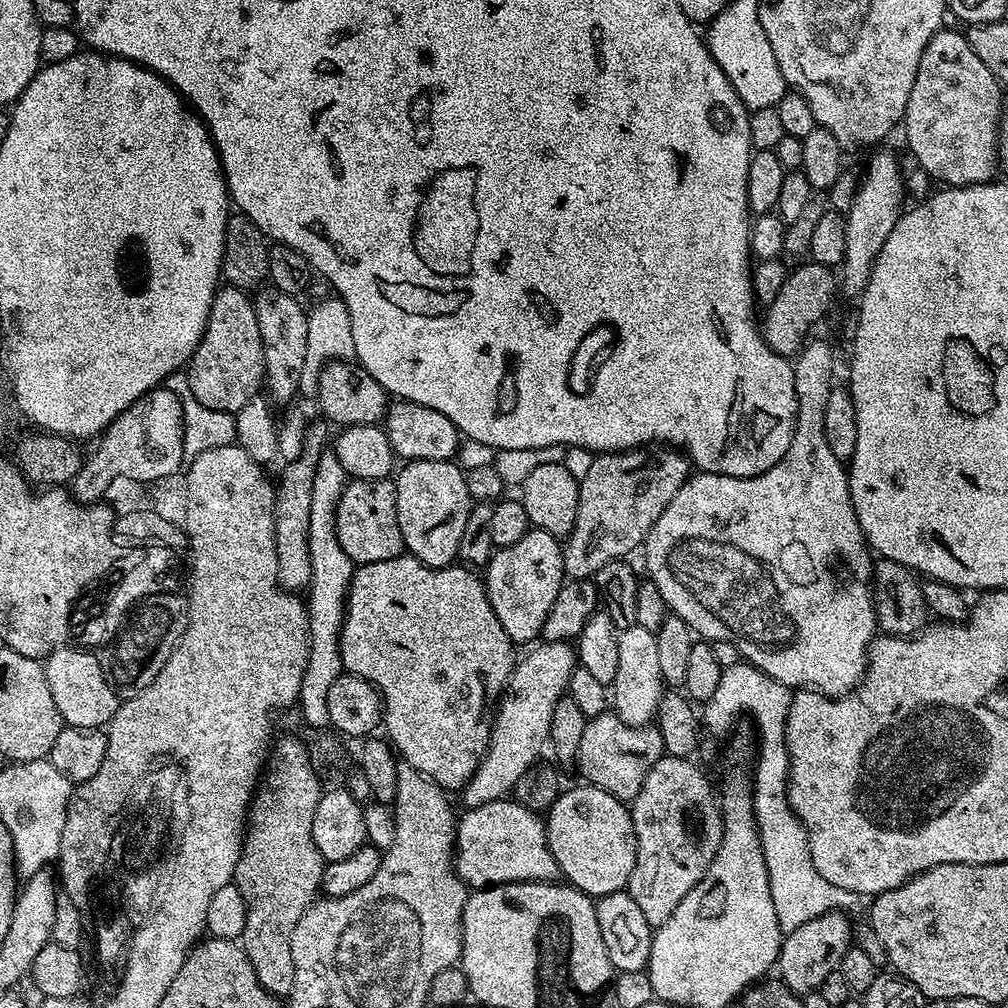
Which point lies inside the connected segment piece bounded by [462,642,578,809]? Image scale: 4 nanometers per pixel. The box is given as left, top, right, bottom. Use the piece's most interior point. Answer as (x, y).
(521, 725)

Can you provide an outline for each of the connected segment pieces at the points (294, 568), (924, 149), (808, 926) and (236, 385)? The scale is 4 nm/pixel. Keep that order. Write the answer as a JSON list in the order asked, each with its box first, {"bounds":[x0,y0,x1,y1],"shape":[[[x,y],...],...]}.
[{"bounds":[276,456,316,591],"shape":[[[304,456],[287,463],[277,487],[276,549],[279,556],[280,582],[288,591],[303,591],[311,583],[309,560],[310,490],[316,473],[315,459]]]},{"bounds":[902,26,1002,188],"shape":[[[948,26],[934,34],[934,38],[930,40],[922,54],[922,62],[918,66],[918,78],[914,78],[914,90],[910,90],[910,102],[906,102],[902,121],[902,132],[904,128],[904,136],[908,139],[908,148],[912,151],[913,158],[920,163],[920,168],[926,175],[941,180],[939,182],[941,185],[954,188],[970,186],[971,184],[986,184],[995,177],[992,175],[998,172],[998,153],[1000,151],[1000,106],[1002,103],[1000,91],[1002,91],[1000,81],[990,70],[986,70],[982,58],[978,58],[978,54],[974,54],[974,50],[970,50],[970,42],[963,31],[955,32],[951,26]]]},{"bounds":[778,911,854,998],"shape":[[[841,911],[827,912],[798,926],[798,930],[787,933],[781,939],[778,976],[791,992],[801,998],[818,992],[828,975],[839,969],[846,950],[854,944],[854,927],[848,919]]]},{"bounds":[186,287,265,414],"shape":[[[221,287],[210,306],[206,330],[186,365],[186,375],[190,382],[190,390],[194,390],[194,398],[198,398],[198,402],[202,402],[202,406],[210,410],[222,410],[235,414],[261,391],[265,383],[262,334],[258,334],[258,318],[252,301],[253,297],[245,289]]]}]

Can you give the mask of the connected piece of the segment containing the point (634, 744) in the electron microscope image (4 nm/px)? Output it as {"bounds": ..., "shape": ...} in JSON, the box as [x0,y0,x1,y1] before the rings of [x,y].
{"bounds":[578,711,665,802],"shape":[[[615,711],[603,712],[588,721],[582,734],[582,746],[578,757],[580,772],[593,788],[601,788],[614,798],[631,802],[635,800],[638,790],[642,790],[642,782],[646,782],[646,774],[665,755],[662,734],[656,726],[636,727],[619,719]]]}

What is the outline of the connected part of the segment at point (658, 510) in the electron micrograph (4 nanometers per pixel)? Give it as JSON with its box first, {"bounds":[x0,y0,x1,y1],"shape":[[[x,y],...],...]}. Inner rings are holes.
{"bounds":[563,446,690,580],"shape":[[[645,446],[627,452],[601,452],[593,460],[596,461],[585,470],[584,476],[582,472],[579,477],[578,518],[574,522],[574,530],[563,545],[564,575],[568,580],[593,579],[596,572],[602,570],[602,566],[631,557],[631,552],[643,545],[654,522],[662,518],[662,510],[666,510],[670,502],[674,502],[674,494],[682,490],[690,475],[688,457],[683,451],[671,446]]]}

